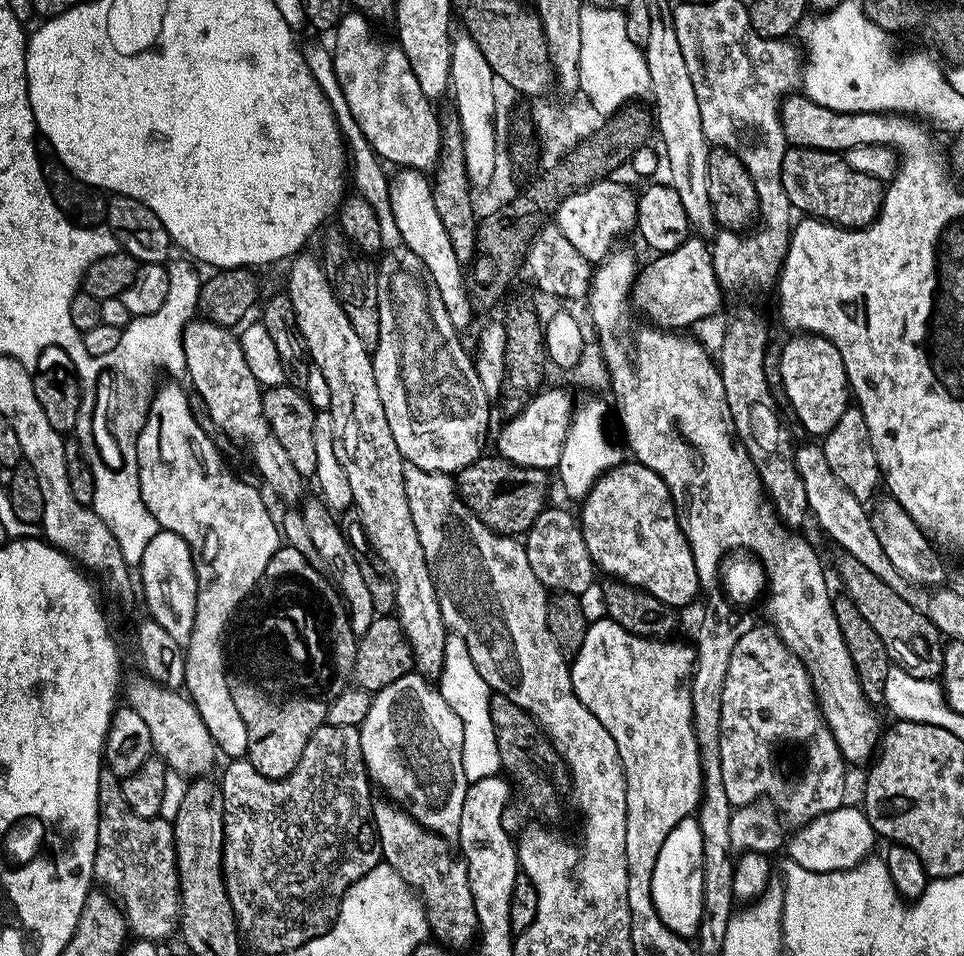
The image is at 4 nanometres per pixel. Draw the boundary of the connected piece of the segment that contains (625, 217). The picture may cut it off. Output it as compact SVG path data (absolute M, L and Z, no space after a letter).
M616 178L599 180L566 197L554 213L554 222L570 238L571 244L578 249L582 258L593 262L603 262L613 251L612 239L623 232L632 232L636 226L636 202L638 196Z

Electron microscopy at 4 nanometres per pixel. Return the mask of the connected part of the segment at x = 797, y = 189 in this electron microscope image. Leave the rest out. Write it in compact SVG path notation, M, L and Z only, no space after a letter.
M788 146L782 158L782 190L797 213L842 228L865 228L876 221L884 204L885 181L858 174L836 150Z

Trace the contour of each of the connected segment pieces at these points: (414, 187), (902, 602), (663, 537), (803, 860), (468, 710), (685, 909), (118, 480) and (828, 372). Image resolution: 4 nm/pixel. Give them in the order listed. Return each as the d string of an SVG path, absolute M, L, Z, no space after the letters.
M399 169L396 176L389 181L392 214L400 231L403 247L421 258L423 265L434 278L435 286L445 303L446 312L450 316L456 331L464 332L471 324L474 316L474 302L470 297L468 284L464 282L463 265L454 254L454 246L443 229L442 218L435 209L431 181L423 171L414 169Z
M847 554L840 557L836 572L844 583L843 591L858 606L862 618L874 626L874 634L882 638L889 657L916 679L936 680L944 670L945 641L934 622L925 614L920 614L905 598L900 598L877 575L862 566L858 559Z
M621 462L604 473L589 490L579 505L578 519L584 535L590 558L597 569L600 568L608 578L615 578L631 584L652 595L669 609L679 610L688 604L701 591L698 582L698 570L694 570L694 558L686 542L680 523L676 521L676 507L672 505L672 496L666 482L654 470L639 462Z
M841 806L832 812L814 818L809 824L799 825L788 840L787 859L793 860L802 870L815 872L841 872L858 866L873 855L872 847L878 843L875 830L870 826L863 807Z
M450 634L446 638L446 658L438 677L438 691L462 722L462 774L466 774L469 784L497 775L501 767L494 722L490 718L490 698L493 691L486 678L478 674L478 666L474 666L474 658L470 658L470 650L460 636Z
M686 818L678 822L670 834L666 834L666 842L662 842L651 878L652 898L658 916L670 931L685 938L695 937L699 933L705 886L703 861L702 830L695 819Z
M92 452L92 458L88 461L94 474L94 498L91 508L110 526L110 534L114 534L114 542L118 542L118 550L122 550L122 558L126 558L129 566L139 566L142 562L142 554L146 554L146 546L154 534L161 532L160 523L148 515L146 502L142 502L142 490L138 472L132 472L132 476L108 476L108 464L104 460L96 460L96 452Z
M796 334L788 345L780 348L780 369L782 370L782 382L784 383L784 396L792 403L800 424L809 432L812 438L823 438L824 435L842 418L842 414L850 407L850 392L848 375L842 366L842 354L824 336L811 334Z

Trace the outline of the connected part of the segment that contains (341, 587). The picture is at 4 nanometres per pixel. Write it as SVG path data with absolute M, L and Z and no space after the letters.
M319 498L305 499L302 511L306 522L306 534L310 534L310 542L314 542L314 550L318 550L322 562L326 562L326 576L343 597L347 607L349 624L353 634L359 638L366 634L373 617L376 616L376 611L374 610L374 602L370 602L370 590L362 578L362 570L358 570L358 562L354 562L354 550L350 550L344 537L341 521L337 519L332 509Z

